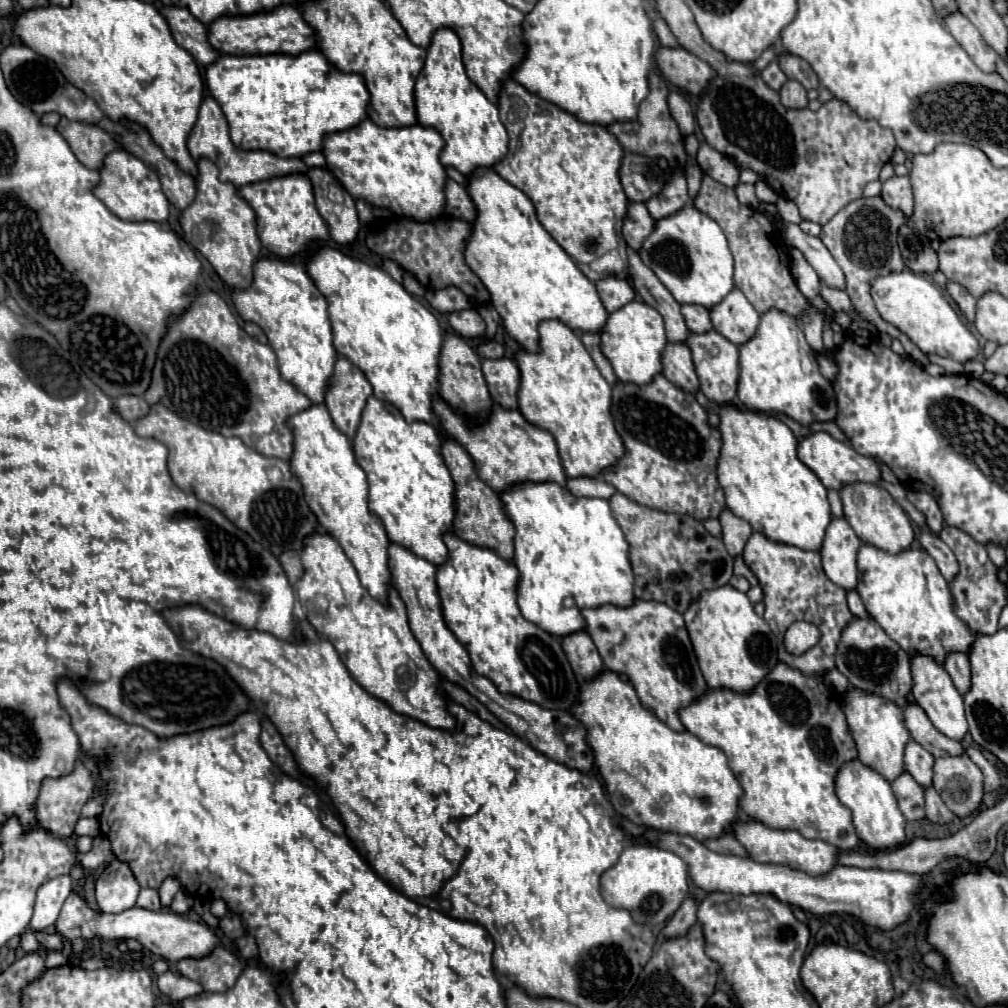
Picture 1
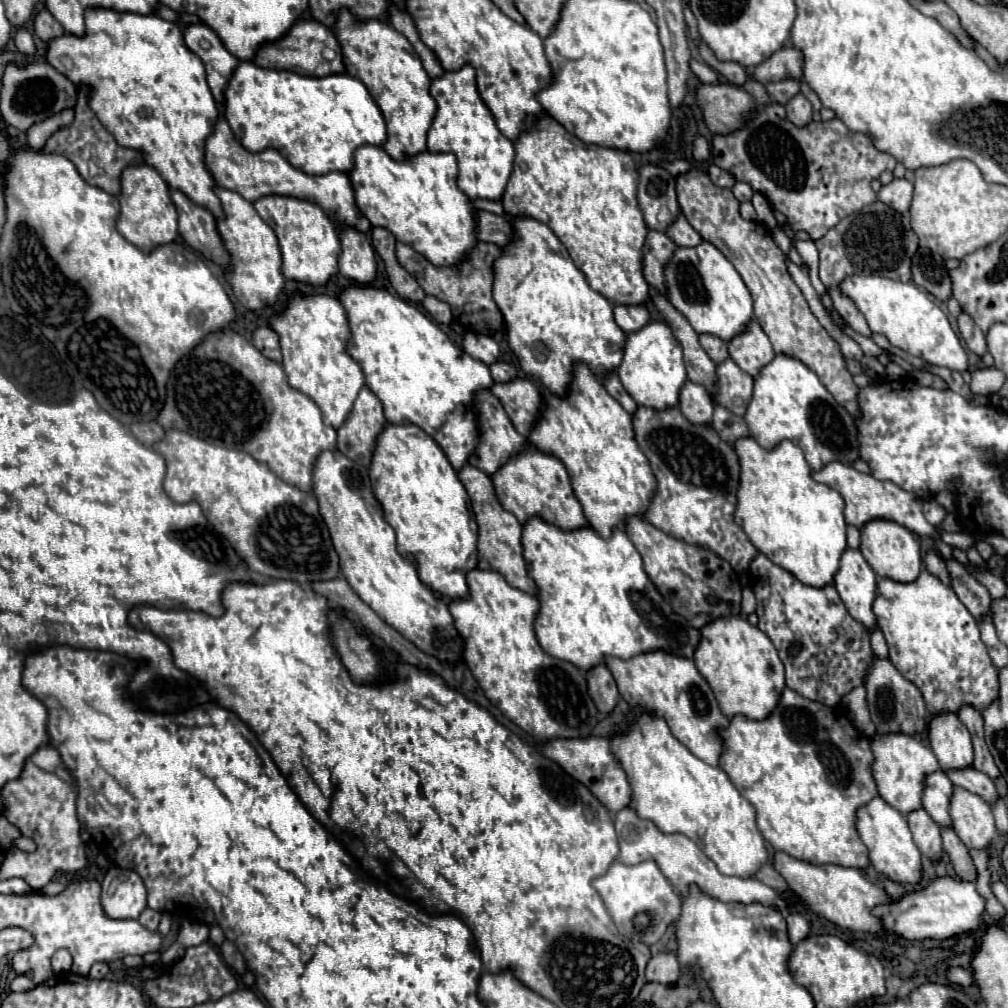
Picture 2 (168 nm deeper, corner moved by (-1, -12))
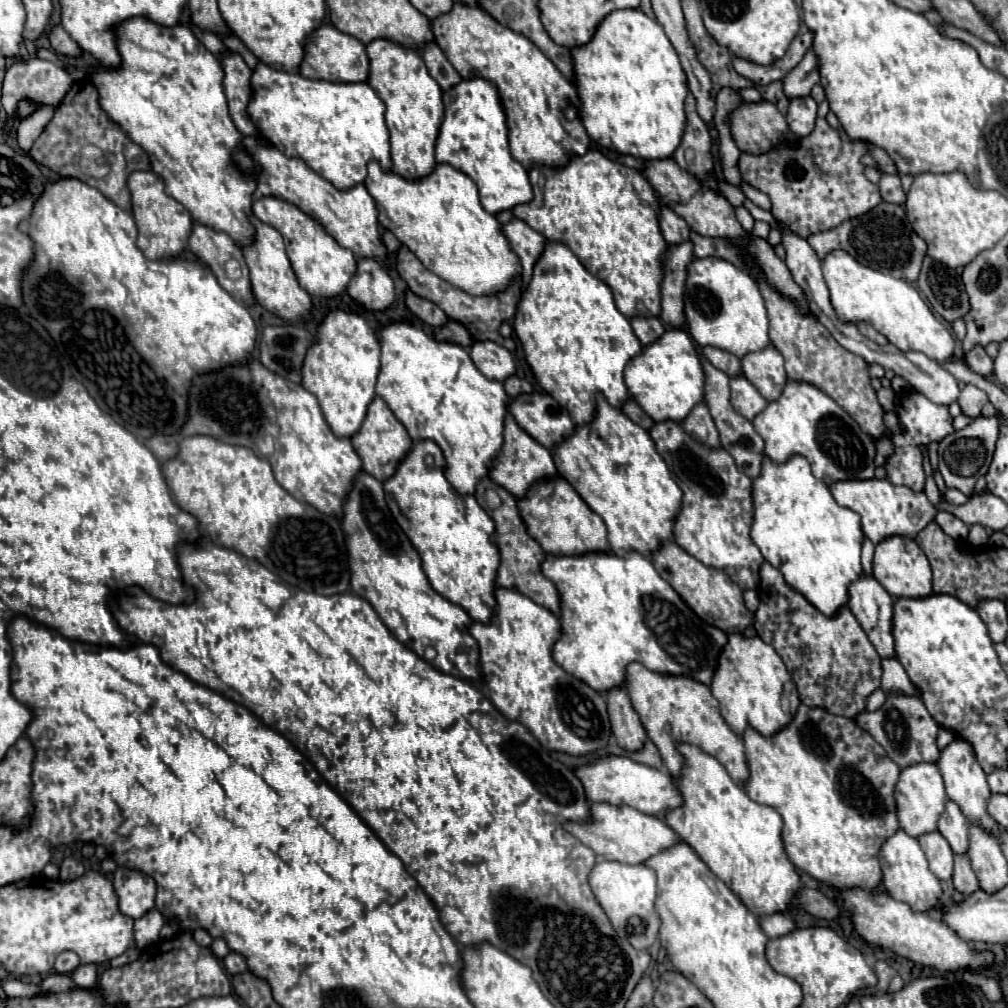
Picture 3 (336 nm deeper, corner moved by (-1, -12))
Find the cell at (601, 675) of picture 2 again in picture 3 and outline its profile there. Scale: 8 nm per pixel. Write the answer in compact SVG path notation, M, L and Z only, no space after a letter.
M611 689L607 693L607 707L609 707L613 735L619 747L623 747L625 751L641 751L647 741L647 731L637 711L631 705L627 691Z

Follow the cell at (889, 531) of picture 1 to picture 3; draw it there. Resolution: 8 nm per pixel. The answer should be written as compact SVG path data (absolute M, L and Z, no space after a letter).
M889 537L881 541L875 549L873 557L873 577L885 587L885 591L893 597L907 597L907 599L923 599L933 595L933 579L931 579L931 565L925 553L913 539L905 537Z

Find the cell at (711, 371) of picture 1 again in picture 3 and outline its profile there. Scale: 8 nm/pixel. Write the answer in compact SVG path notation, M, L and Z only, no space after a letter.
M731 377L731 405L739 415L753 421L767 407L767 401L745 377Z

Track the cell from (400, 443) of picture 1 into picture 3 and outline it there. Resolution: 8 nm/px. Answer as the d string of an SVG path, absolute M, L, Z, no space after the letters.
M417 441L413 443L407 457L401 461L397 473L383 483L385 487L385 499L387 505L399 523L399 527L407 533L411 543L421 555L423 569L433 585L433 589L447 597L449 601L463 605L467 613L479 621L489 623L491 615L495 613L495 577L499 567L499 547L491 541L491 535L495 533L493 519L483 511L483 507L475 501L473 495L461 495L453 489L453 485L445 479L445 461L441 449L433 441Z

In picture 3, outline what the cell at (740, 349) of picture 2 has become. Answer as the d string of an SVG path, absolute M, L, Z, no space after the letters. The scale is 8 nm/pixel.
M775 347L763 349L763 353L749 353L741 359L741 365L743 375L757 387L757 391L767 401L779 399L787 383L787 373L783 367L783 357Z

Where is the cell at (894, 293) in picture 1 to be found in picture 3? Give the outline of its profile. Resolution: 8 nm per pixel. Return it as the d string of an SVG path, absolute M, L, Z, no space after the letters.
M843 249L829 251L821 261L821 269L829 287L831 305L841 323L869 323L897 349L921 351L939 363L953 357L953 335L931 313L913 285L861 265Z

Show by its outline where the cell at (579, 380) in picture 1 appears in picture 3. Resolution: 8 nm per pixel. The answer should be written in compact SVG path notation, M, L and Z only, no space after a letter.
M597 395L597 411L593 421L583 427L577 427L575 435L571 435L567 441L553 449L553 457L555 465L559 465L559 473L563 473L563 479L605 521L611 551L617 557L627 557L629 551L637 551L643 553L643 557L651 557L663 541L673 539L673 523L681 511L683 491L673 481L663 457L657 453L651 435L643 427L633 423L623 411L611 407L603 395Z

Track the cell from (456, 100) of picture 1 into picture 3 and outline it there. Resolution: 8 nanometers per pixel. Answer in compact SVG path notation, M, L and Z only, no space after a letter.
M483 79L461 81L451 91L443 93L443 103L445 119L435 145L437 161L469 175L479 187L483 209L491 215L529 203L533 199L533 189L523 165L511 157L507 117L497 87Z

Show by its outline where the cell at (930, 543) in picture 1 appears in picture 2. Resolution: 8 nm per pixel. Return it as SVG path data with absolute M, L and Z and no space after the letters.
M945 559L949 577L951 577L951 589L959 597L959 601L969 609L973 617L983 617L991 615L989 611L989 591L985 585L981 585L959 561L955 559Z

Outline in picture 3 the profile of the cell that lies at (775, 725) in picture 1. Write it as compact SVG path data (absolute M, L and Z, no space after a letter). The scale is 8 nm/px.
M799 705L793 721L779 733L763 737L757 731L747 729L743 741L751 771L751 777L745 783L745 793L757 803L777 809L783 817L783 843L791 863L819 883L839 891L853 887L865 891L877 889L883 879L879 851L883 843L901 829L893 795L901 769L887 757L887 753L883 753L883 747L853 719L837 717L825 709L807 705Z

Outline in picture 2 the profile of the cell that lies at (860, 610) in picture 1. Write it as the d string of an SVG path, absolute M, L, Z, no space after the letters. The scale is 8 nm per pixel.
M873 629L869 637L871 637L871 649L873 649L873 653L877 657L887 657L887 643L885 643L883 633L879 629Z

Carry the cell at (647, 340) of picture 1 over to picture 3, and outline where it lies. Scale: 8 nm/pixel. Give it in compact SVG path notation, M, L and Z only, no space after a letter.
M667 329L667 333L629 361L625 367L625 383L641 409L653 421L681 423L689 411L705 401L705 369L697 347L683 329Z

